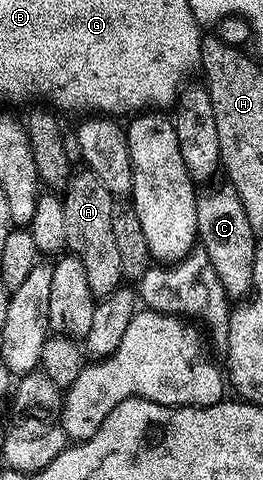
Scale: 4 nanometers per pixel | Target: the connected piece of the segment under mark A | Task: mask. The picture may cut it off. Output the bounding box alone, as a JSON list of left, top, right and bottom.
[61,170,123,298]

